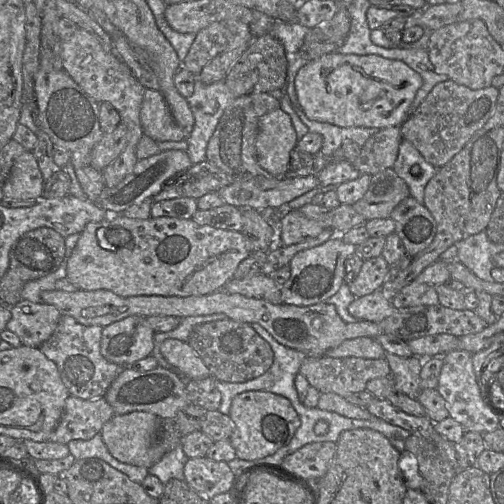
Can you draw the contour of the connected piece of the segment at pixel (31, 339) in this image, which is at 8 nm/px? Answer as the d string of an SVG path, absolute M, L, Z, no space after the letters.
M20 300L10 307L11 319L6 328L15 333L23 345L39 348L53 334L58 326L62 313L53 305L45 303L33 303L28 300Z

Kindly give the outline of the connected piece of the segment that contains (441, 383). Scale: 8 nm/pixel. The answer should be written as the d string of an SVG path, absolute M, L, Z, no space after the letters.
M454 350L446 353L443 356L443 366L436 390L446 402L449 417L457 421L465 431L484 434L498 429L500 418L487 406L486 396L485 402L481 396L473 369L472 355L464 350Z

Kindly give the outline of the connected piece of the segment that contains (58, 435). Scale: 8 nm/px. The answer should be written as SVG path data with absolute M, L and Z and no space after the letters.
M69 396L64 412L49 441L68 444L71 440L90 440L115 415L105 396L84 400Z

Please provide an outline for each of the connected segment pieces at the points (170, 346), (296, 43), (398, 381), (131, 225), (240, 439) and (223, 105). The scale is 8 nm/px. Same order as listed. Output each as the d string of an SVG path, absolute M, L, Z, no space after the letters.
M167 339L161 344L160 351L169 363L184 373L185 380L211 376L209 369L188 342Z
M259 18L259 21L250 26L253 39L260 35L270 34L283 44L287 56L300 50L309 30L299 22L285 22L273 18Z
M386 353L384 358L390 368L393 385L411 399L417 399L421 392L420 372L423 359L417 356L400 357L389 353Z
M108 214L100 222L89 222L68 259L66 278L79 290L107 289L122 296L160 295L197 296L223 290L233 279L242 260L251 253L241 232L198 225L192 219L150 217L131 219L121 214Z
M250 390L237 394L231 402L228 413L233 431L229 441L236 457L255 460L271 455L288 444L300 425L300 418L290 401L268 391Z
M224 80L204 84L195 81L194 92L187 98L194 126L185 141L192 164L206 160L206 149L225 109L236 99Z

